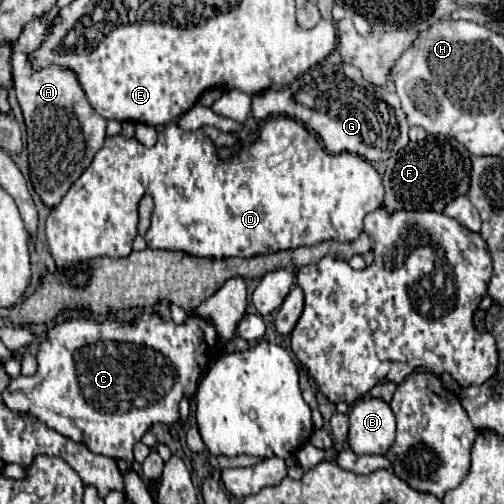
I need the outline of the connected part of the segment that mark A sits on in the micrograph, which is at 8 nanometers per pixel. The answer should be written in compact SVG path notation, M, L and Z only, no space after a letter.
M33 19L17 37L13 55L13 85L27 125L27 151L33 187L47 207L55 207L63 199L65 191L69 191L69 187L79 179L81 171L89 167L93 155L101 149L107 121L93 111L73 71L61 69L59 65L33 71L27 63L27 53L41 45L49 25L51 23Z

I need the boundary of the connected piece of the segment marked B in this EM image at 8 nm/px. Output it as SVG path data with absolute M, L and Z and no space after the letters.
M363 397L349 413L349 447L357 455L385 455L395 441L395 415L383 399Z

